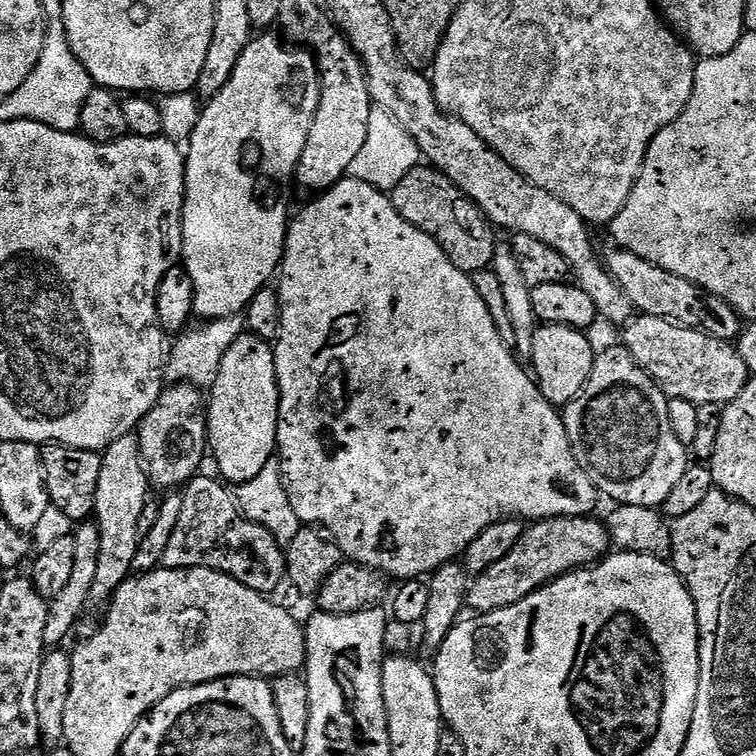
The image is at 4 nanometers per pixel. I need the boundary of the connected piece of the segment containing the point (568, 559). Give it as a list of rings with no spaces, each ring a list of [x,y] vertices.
[[[550,516],[546,520],[529,523],[514,550],[469,583],[467,607],[472,607],[473,613],[483,614],[514,606],[560,576],[603,560],[609,555],[613,542],[608,535],[607,523],[596,519],[592,516]]]

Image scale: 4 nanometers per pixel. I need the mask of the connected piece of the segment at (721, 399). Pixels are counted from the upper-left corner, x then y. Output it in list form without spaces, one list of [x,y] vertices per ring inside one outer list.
[[[643,314],[633,315],[623,325],[622,332],[623,347],[628,349],[634,362],[638,362],[638,366],[650,374],[652,381],[664,391],[669,400],[682,398],[697,406],[723,406],[738,398],[738,394],[742,394],[749,382],[748,367],[746,362],[742,362],[742,354],[735,343]]]

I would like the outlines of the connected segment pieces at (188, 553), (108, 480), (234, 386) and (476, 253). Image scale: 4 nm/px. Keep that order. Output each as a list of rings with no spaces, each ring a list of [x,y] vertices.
[[[204,475],[193,476],[183,489],[182,514],[174,534],[170,534],[166,554],[160,559],[161,565],[165,568],[218,570],[250,590],[272,594],[286,580],[285,549],[266,526],[258,526],[240,513],[235,495],[219,479],[211,480]]]
[[[129,434],[118,438],[105,448],[102,453],[102,471],[98,474],[98,491],[94,493],[94,510],[92,516],[98,526],[99,549],[98,566],[94,577],[94,584],[90,586],[89,605],[94,609],[103,609],[112,603],[112,596],[126,582],[128,577],[133,575],[134,554],[138,554],[141,536],[138,534],[138,518],[142,518],[142,510],[150,499],[150,485],[148,475],[144,469],[144,463],[140,457],[140,437],[136,434]]]
[[[242,335],[226,350],[206,404],[210,456],[216,459],[219,475],[229,485],[250,482],[266,462],[274,459],[279,413],[280,391],[273,345],[260,336]]]
[[[418,166],[390,190],[390,195],[398,214],[402,214],[406,222],[418,226],[418,230],[430,234],[430,238],[446,250],[448,260],[454,262],[458,270],[471,274],[491,268],[498,243],[497,233],[480,213],[480,207],[469,196],[462,194],[448,176],[431,166]]]

